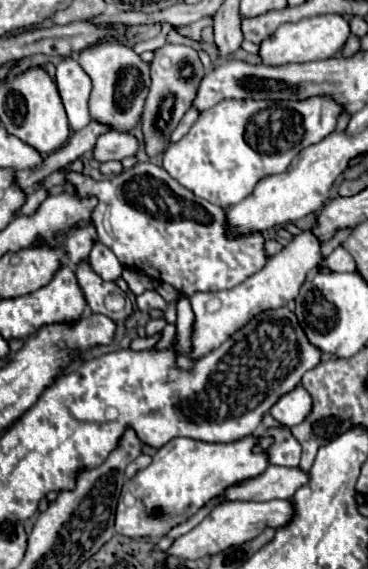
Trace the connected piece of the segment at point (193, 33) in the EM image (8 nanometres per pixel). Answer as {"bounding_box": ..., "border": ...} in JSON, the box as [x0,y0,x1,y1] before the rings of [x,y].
{"bounding_box":[176,19,212,41],"border":[[[202,19],[202,21],[196,21],[196,23],[192,23],[192,25],[178,27],[176,31],[178,31],[180,35],[192,39],[192,41],[202,41],[202,39],[200,39],[200,31],[202,31],[206,25],[212,25],[212,19]]]}

